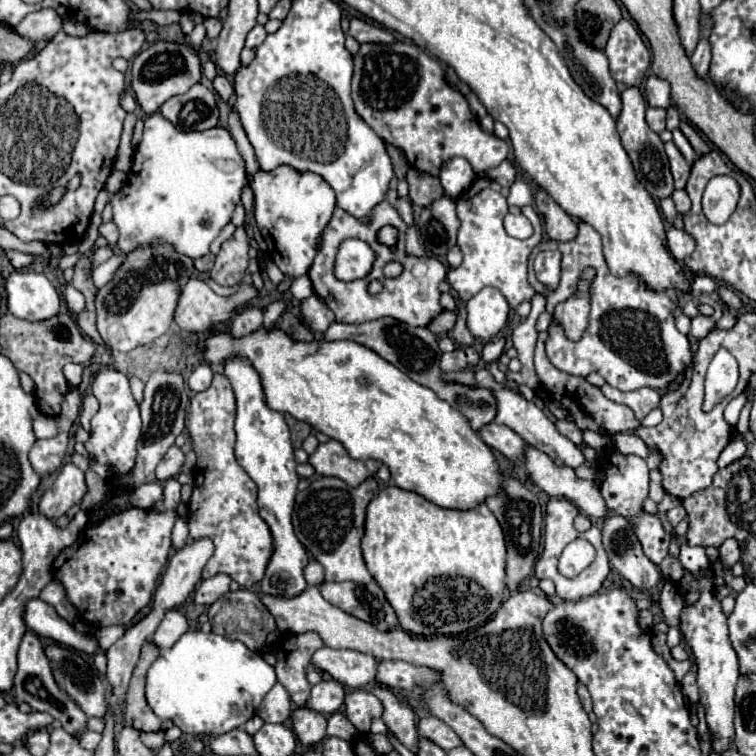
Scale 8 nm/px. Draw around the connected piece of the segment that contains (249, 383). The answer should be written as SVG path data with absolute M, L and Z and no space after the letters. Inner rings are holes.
M231 356L229 360L223 362L223 368L225 368L225 376L229 378L235 390L235 400L237 400L235 456L237 462L245 468L245 472L253 478L253 482L259 488L259 500L257 500L259 514L269 524L275 542L275 550L267 566L265 578L259 582L259 590L275 596L295 596L303 592L307 586L303 578L303 566L307 566L307 552L303 550L301 542L295 538L291 526L291 510L295 504L295 494L299 484L299 476L295 472L297 462L293 458L293 446L291 446L291 432L283 414L267 406L261 386L261 376L249 358Z

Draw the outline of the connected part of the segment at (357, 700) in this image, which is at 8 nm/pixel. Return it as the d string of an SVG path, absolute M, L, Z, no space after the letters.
M357 690L345 696L345 716L363 734L369 732L371 720L383 714L383 704L371 692Z

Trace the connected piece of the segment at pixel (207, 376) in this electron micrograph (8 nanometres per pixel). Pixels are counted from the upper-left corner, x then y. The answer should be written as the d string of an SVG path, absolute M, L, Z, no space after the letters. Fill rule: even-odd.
M201 364L193 370L193 374L189 376L189 388L195 390L195 392L201 392L201 390L207 390L211 386L211 380L213 380L213 370L207 366L207 364Z

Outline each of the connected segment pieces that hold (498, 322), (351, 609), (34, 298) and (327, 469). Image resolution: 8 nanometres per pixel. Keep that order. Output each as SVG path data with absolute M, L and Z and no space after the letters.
M483 288L467 302L467 328L475 338L481 338L485 342L501 332L507 316L507 300L495 288Z
M323 582L319 590L331 604L363 622L373 624L381 632L399 626L399 620L377 582L367 586L355 586L355 582Z
M13 272L5 280L7 310L25 320L47 320L59 312L59 294L53 284L35 272Z
M337 440L319 444L307 462L315 468L319 476L339 478L349 486L359 486L363 480L375 476L375 470L379 466L377 462L373 462L373 468L371 468L371 462L353 460L343 448L343 444Z

